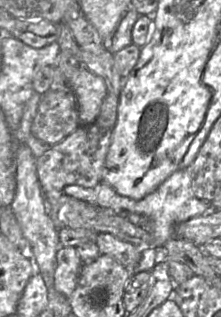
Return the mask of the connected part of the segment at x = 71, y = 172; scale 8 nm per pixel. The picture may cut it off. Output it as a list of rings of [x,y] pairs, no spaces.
[[[108,93],[93,123],[79,126],[63,141],[49,147],[42,156],[36,158],[38,177],[44,195],[48,192],[63,191],[67,185],[91,188],[103,181],[106,156],[118,116],[119,99],[120,96]]]

